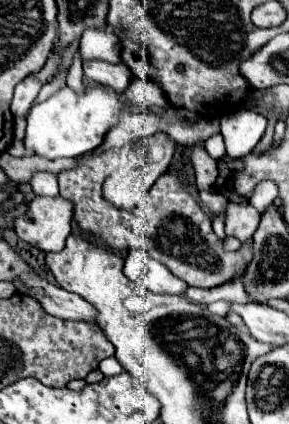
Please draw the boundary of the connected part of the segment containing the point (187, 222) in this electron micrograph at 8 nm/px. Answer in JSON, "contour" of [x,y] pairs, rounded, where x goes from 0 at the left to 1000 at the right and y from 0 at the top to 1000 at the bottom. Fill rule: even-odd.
{"contour":[[[360,358],[346,368],[284,368],[270,396],[228,401],[215,410],[201,410],[201,434],[208,434],[208,462],[235,467],[256,481],[256,519],[270,528],[270,538],[291,552],[318,552],[325,561],[353,566],[374,585],[388,585],[394,594],[443,594],[443,590],[498,590],[512,594],[512,604],[554,623],[567,623],[602,651],[630,656],[651,675],[671,679],[740,679],[754,670],[775,670],[782,660],[796,660],[810,651],[810,642],[837,642],[844,627],[865,618],[872,608],[872,566],[858,566],[851,585],[830,585],[824,594],[775,594],[768,585],[768,566],[734,547],[734,528],[727,528],[727,509],[706,505],[706,495],[671,476],[671,467],[623,439],[623,429],[609,425],[609,415],[595,410],[561,410],[540,434],[526,439],[526,448],[505,458],[505,467],[464,491],[464,495],[401,495],[381,491],[381,481],[367,481],[353,472],[346,458],[346,439],[353,425],[381,415],[381,401],[401,396],[401,358]]]}

